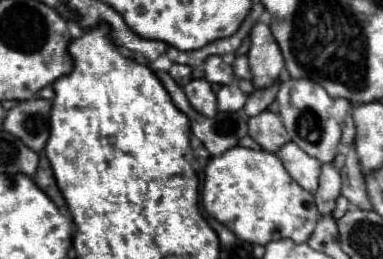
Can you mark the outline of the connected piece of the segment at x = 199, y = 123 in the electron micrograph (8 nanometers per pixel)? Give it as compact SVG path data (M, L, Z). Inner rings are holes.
M158 72L160 82L164 84L164 88L168 90L168 94L172 96L174 104L190 118L190 126L192 126L192 134L202 140L202 144L208 148L208 152L214 154L222 154L226 150L230 150L230 146L238 146L238 112L234 114L226 114L226 112L218 112L214 118L206 118L202 114L198 114L186 94L182 92L182 88L170 78L168 72Z

